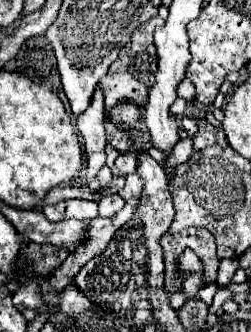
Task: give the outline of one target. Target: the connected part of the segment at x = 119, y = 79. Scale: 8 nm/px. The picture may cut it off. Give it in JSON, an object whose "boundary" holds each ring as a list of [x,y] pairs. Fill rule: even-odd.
{"boundary":[[[159,16],[145,22],[143,26],[139,26],[133,32],[127,46],[123,46],[119,58],[109,66],[107,76],[101,78],[99,84],[105,94],[105,108],[107,110],[111,106],[115,106],[115,102],[121,102],[121,100],[131,100],[139,106],[143,106],[147,102],[147,92],[151,86],[151,78],[155,78],[155,66],[157,66],[157,54],[155,54],[155,46],[153,46],[153,30],[159,26],[163,26],[163,20]]]}

